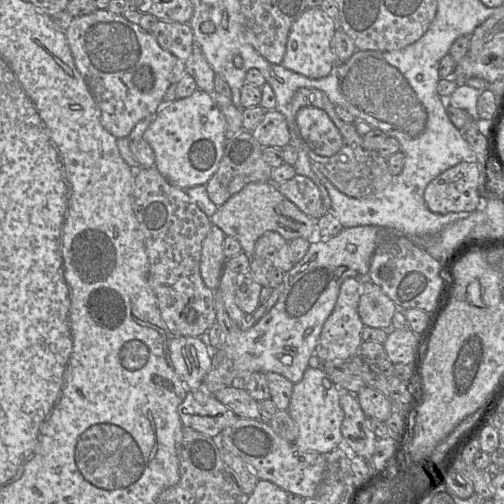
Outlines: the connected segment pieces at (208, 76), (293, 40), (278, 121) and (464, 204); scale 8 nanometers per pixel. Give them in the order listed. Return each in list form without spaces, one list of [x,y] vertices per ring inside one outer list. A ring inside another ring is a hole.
[[[195,41],[191,57],[187,61],[187,72],[194,78],[197,88],[211,95],[219,108],[232,103],[231,99],[216,93],[214,84],[215,72],[207,62],[200,46]]]
[[[319,7],[308,8],[291,26],[281,64],[286,69],[311,79],[326,77],[335,66],[333,52],[335,31],[333,22]]]
[[[277,110],[266,111],[262,121],[252,131],[262,146],[283,148],[290,144],[290,132],[285,116]]]
[[[461,162],[434,178],[425,188],[424,201],[435,214],[472,213],[481,205],[485,164]]]

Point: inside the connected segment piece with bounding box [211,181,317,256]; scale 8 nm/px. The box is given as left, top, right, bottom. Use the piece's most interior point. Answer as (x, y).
(258, 207)

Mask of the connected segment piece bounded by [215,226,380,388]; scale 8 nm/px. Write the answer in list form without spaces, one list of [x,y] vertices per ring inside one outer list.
[[[357,226],[344,228],[338,235],[329,239],[322,239],[317,243],[310,243],[306,255],[290,271],[285,272],[284,289],[275,305],[252,327],[242,330],[234,324],[225,309],[215,310],[216,322],[219,324],[221,334],[221,347],[232,359],[235,380],[233,387],[242,388],[242,380],[253,372],[275,372],[293,384],[298,383],[304,375],[310,357],[314,354],[322,327],[332,313],[338,299],[341,284],[347,278],[366,279],[371,258],[378,245],[378,231],[373,226]]]

